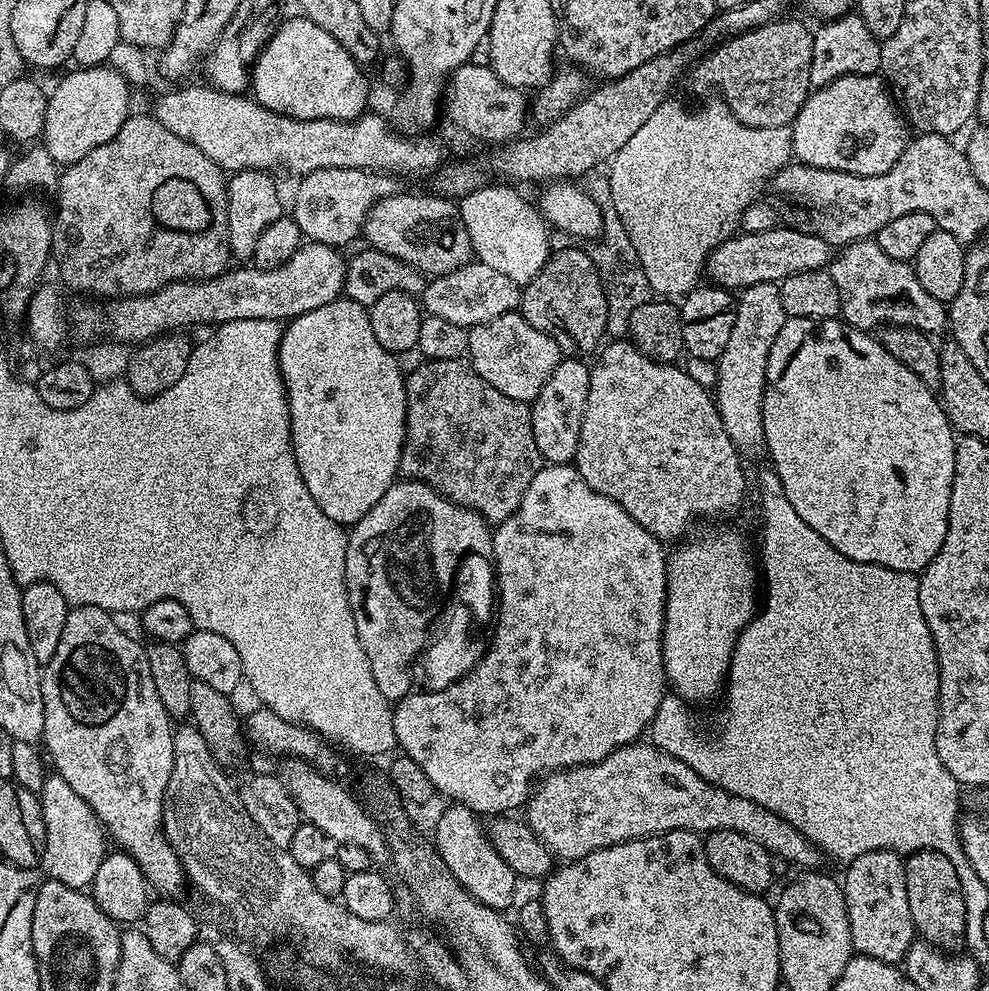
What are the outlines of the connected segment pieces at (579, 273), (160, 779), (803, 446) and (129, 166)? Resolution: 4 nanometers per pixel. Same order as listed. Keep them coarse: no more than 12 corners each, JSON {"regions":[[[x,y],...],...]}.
{"regions":[[[553,251],[518,311],[565,357],[595,353],[607,302],[591,255]],[[69,607],[43,669],[55,773],[172,898],[174,721],[145,645]],[[793,316],[767,459],[854,562],[942,550],[958,436],[875,335]],[[155,115],[59,173],[54,268],[144,296],[230,268],[225,173]]]}

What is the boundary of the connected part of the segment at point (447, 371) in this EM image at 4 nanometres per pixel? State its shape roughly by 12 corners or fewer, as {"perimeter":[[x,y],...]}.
{"perimeter":[[463,359],[404,382],[399,475],[516,513],[542,467],[531,407]]}

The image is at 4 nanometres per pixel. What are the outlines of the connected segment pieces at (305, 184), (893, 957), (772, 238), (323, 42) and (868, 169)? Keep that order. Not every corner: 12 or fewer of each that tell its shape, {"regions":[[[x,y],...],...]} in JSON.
{"regions":[[[327,168],[290,200],[301,237],[343,246],[401,191],[395,175]],[[871,851],[842,879],[853,953],[899,965],[917,939],[904,860]],[[807,230],[741,231],[708,256],[729,290],[827,269],[833,245]],[[303,14],[257,56],[257,104],[295,120],[356,120],[368,80]],[[879,75],[815,89],[792,121],[799,163],[886,174],[910,139]]]}

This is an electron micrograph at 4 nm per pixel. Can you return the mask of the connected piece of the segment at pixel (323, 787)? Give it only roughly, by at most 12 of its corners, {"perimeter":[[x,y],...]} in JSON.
{"perimeter":[[288,758],[278,769],[301,817],[333,845],[389,863],[376,819],[331,775]]}

